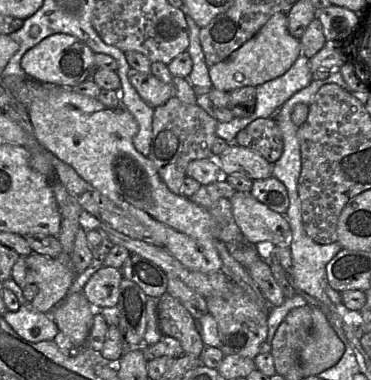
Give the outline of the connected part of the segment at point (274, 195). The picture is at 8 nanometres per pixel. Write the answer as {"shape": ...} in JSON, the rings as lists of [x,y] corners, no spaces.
{"shape":[[[277,178],[252,181],[250,194],[270,210],[285,215],[289,206],[286,186]]]}

